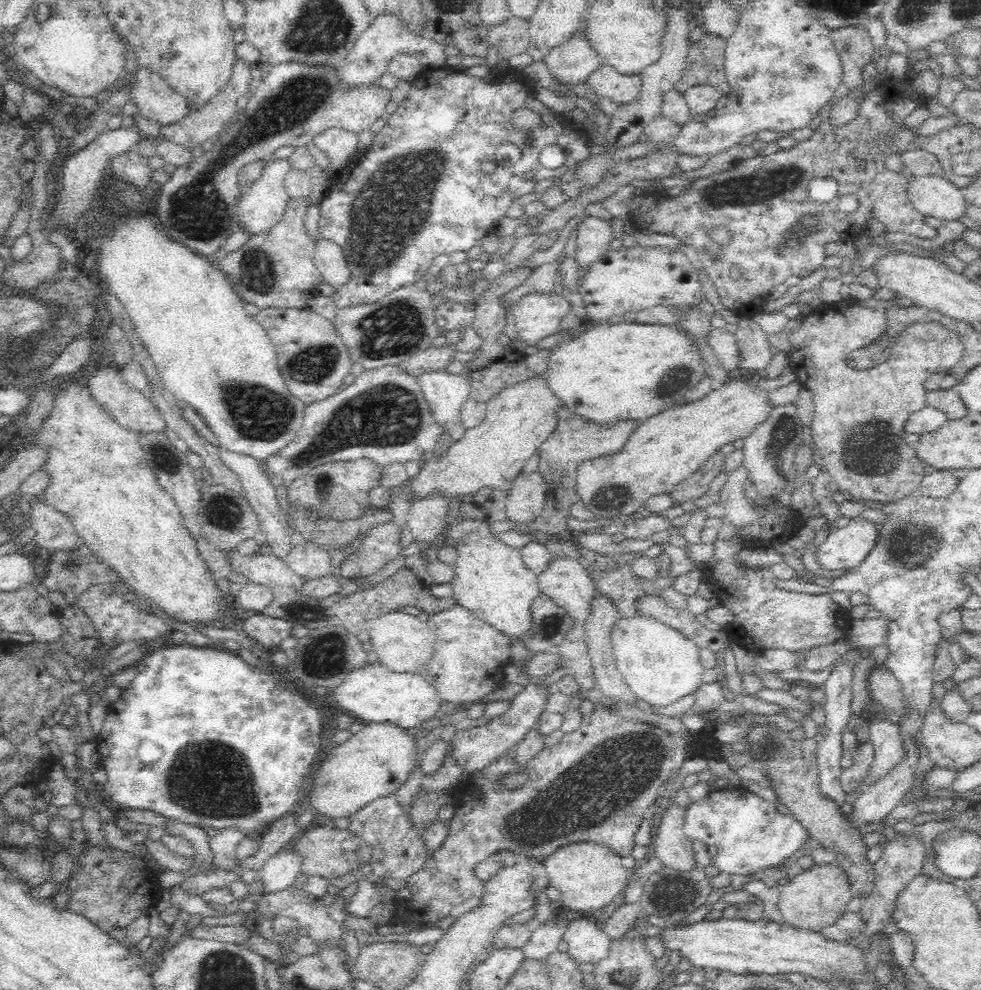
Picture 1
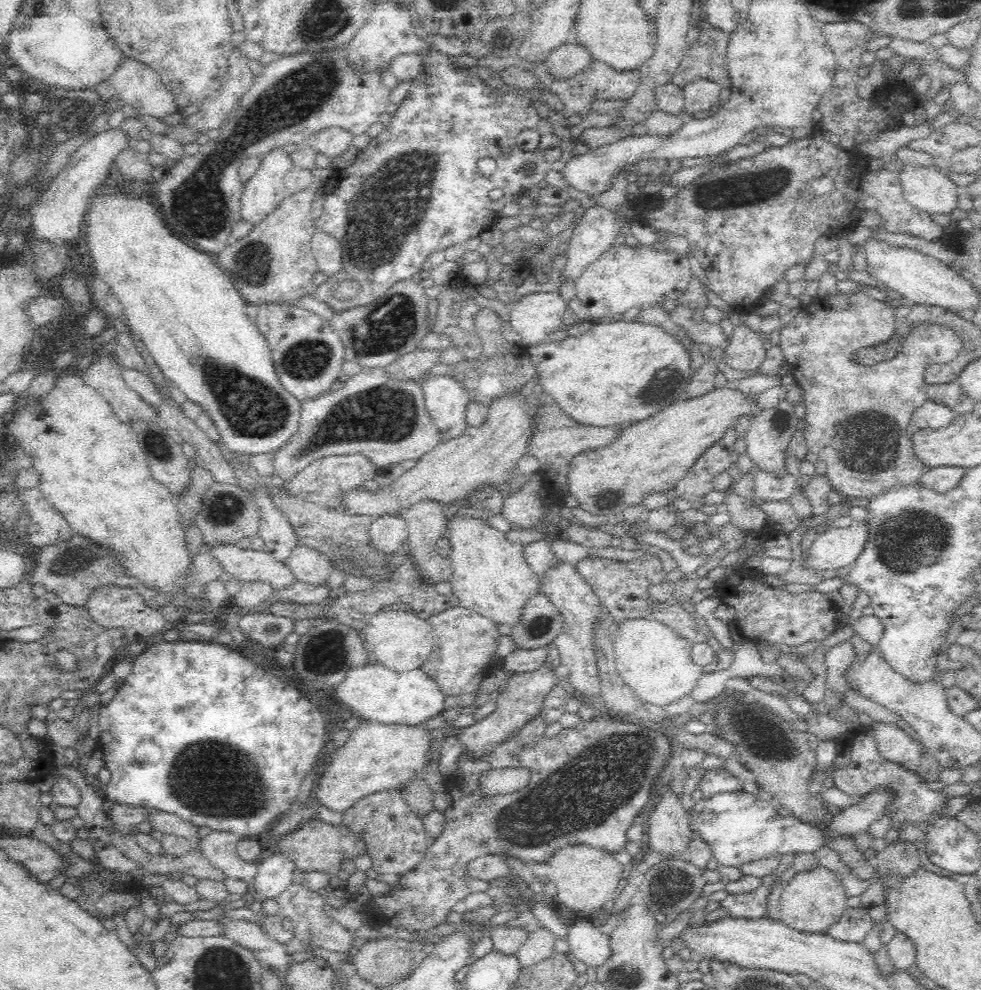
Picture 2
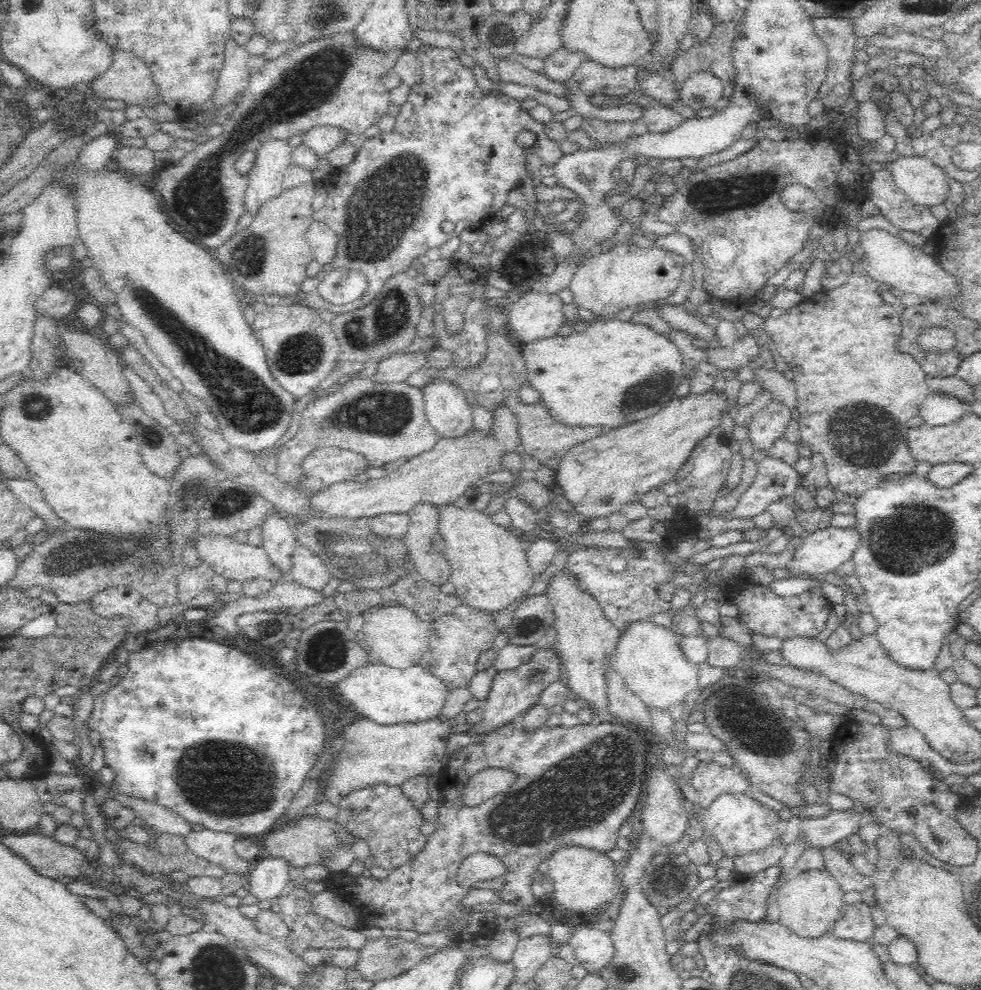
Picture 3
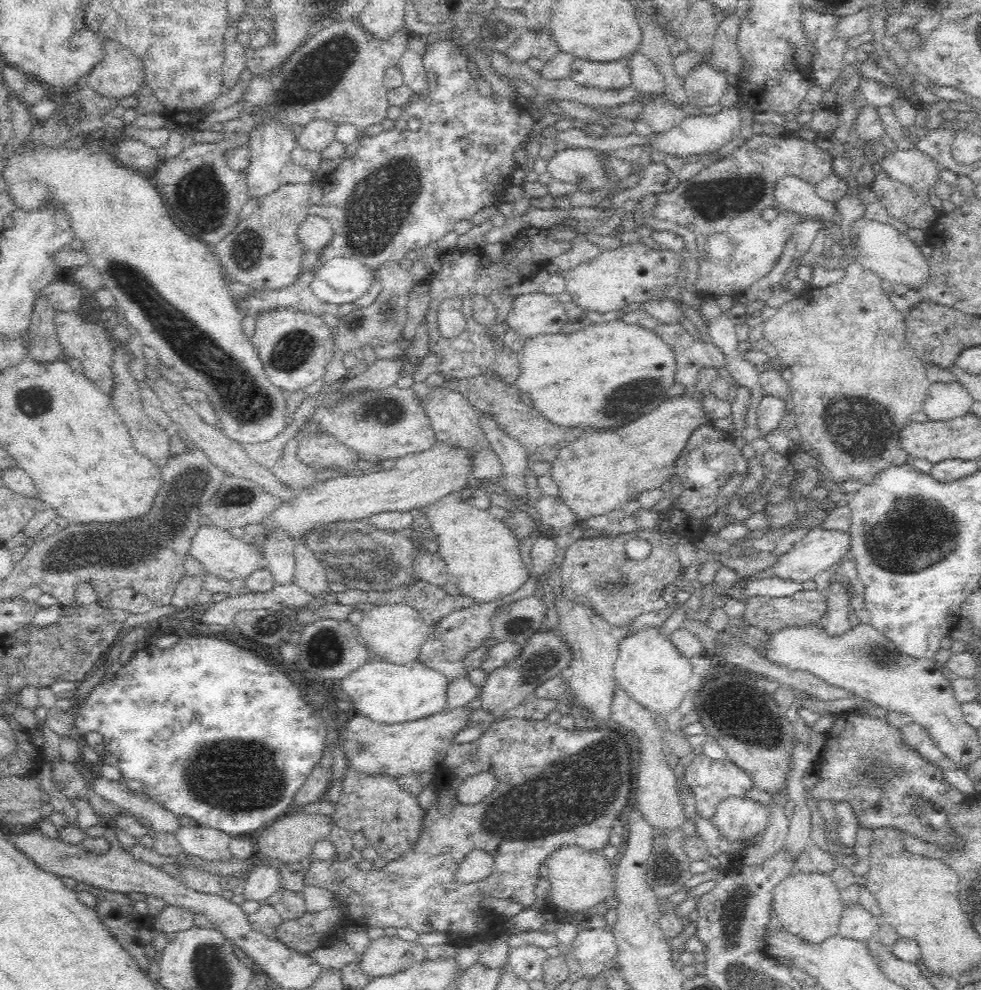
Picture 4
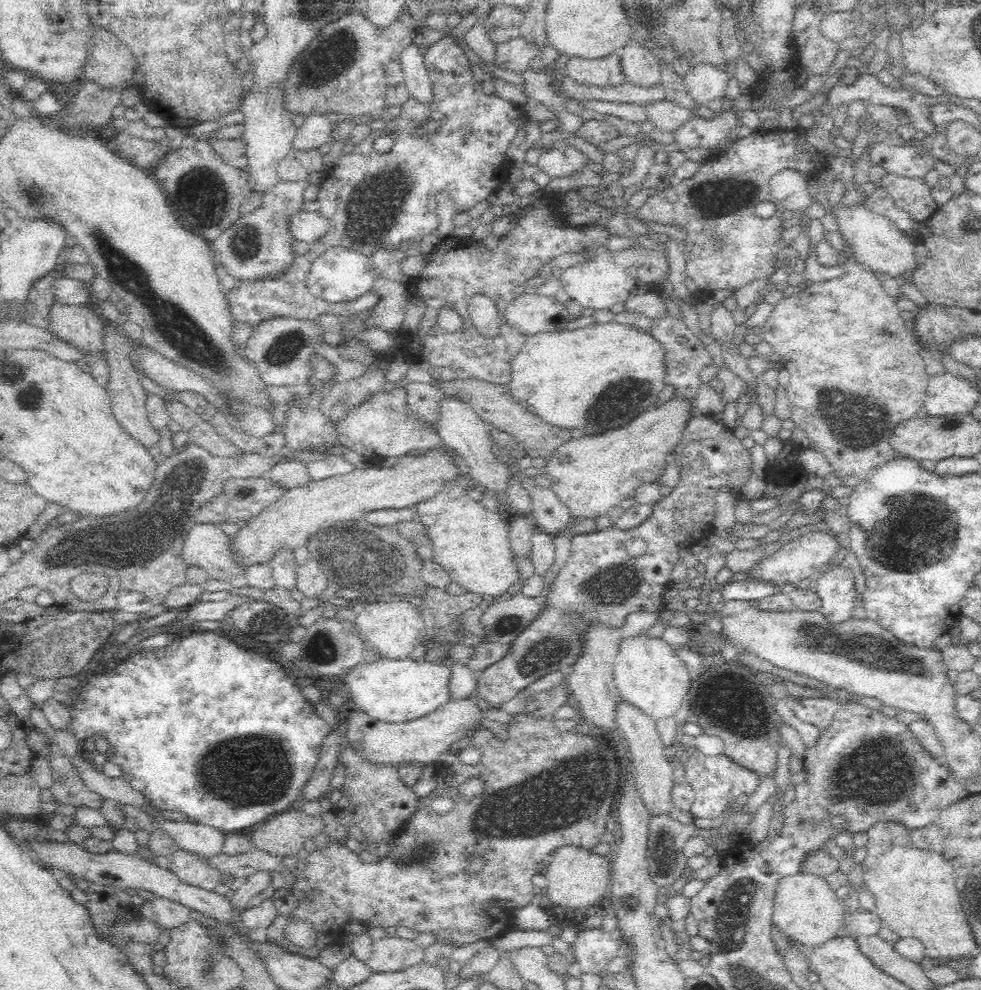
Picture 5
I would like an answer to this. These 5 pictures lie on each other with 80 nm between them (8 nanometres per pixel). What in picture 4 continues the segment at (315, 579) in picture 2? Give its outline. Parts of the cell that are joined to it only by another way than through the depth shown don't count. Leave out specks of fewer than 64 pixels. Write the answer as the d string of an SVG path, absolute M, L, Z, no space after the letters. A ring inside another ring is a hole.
M302 543L296 544L293 549L295 558L293 582L313 597L322 595L327 590L329 580L318 557Z

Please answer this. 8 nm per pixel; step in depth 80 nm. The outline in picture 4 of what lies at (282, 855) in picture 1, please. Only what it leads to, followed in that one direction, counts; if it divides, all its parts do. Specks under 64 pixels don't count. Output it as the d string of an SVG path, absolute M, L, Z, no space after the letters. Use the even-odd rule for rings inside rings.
M266 862L254 867L242 881L246 900L266 902L281 886L281 876L275 866Z

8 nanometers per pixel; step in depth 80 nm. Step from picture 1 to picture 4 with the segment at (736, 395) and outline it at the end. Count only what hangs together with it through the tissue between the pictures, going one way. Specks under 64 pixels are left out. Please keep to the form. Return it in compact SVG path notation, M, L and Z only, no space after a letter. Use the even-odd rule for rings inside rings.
M686 394L674 397L618 430L594 431L563 446L549 465L550 476L558 485L560 498L578 520L621 510L625 502L636 500L641 492L668 481L675 474L675 460L689 434L712 419L703 412L699 400L700 396Z

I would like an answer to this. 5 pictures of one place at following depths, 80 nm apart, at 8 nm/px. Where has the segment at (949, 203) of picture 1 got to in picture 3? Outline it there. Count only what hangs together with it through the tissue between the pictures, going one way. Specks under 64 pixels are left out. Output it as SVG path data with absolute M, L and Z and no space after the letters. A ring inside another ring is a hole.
M901 156L888 161L896 185L920 208L945 205L949 200L948 176L927 157Z

